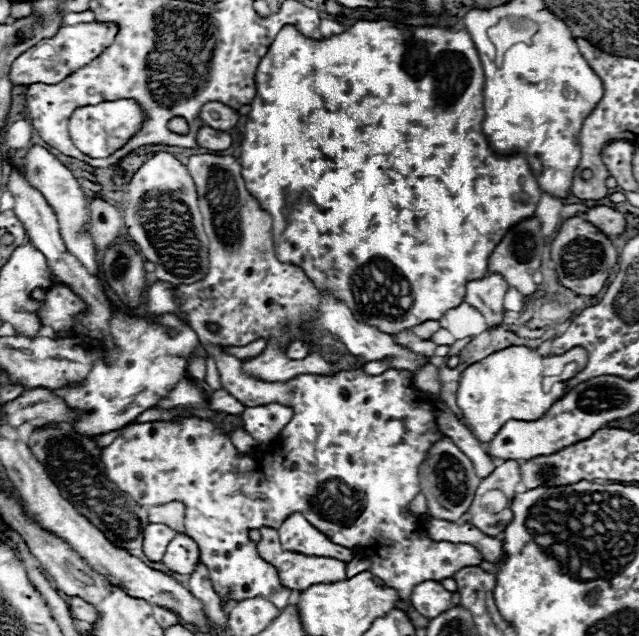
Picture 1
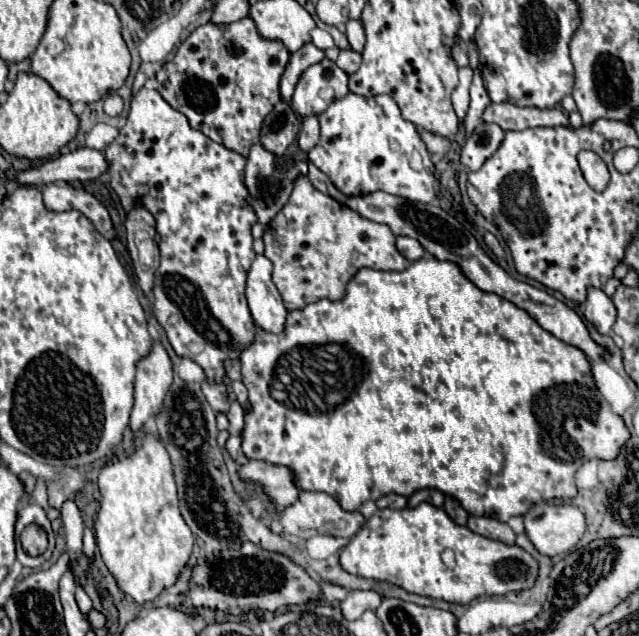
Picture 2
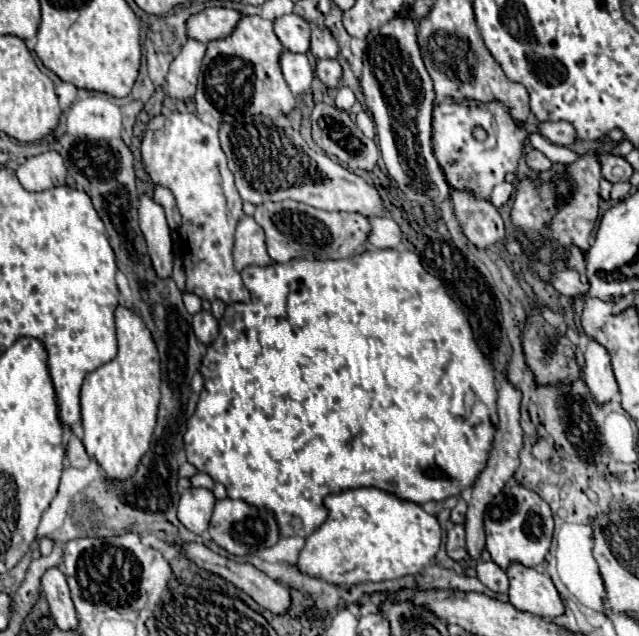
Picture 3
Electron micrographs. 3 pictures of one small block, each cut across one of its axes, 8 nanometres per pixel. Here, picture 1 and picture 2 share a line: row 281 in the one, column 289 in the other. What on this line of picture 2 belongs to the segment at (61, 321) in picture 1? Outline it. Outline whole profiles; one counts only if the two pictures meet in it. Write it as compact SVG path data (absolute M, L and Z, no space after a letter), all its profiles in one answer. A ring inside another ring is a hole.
M250 18L238 20L234 24L216 26L212 22L198 26L176 50L176 56L162 66L156 74L160 96L178 112L182 112L190 126L200 130L210 140L236 150L244 158L252 144L260 142L260 130L264 118L272 112L274 104L280 102L280 76L286 68L290 52L278 40L260 40L256 26Z

